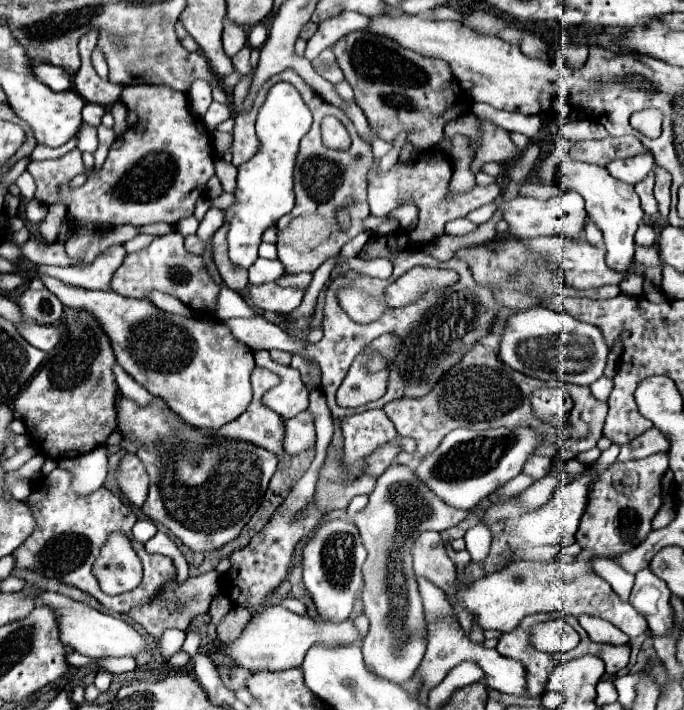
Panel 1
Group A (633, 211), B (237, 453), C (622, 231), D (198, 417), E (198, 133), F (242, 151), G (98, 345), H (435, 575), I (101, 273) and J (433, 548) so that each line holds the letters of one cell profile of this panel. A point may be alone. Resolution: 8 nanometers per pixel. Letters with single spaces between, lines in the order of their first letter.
A C
B
D
E
F
G
H J
I

